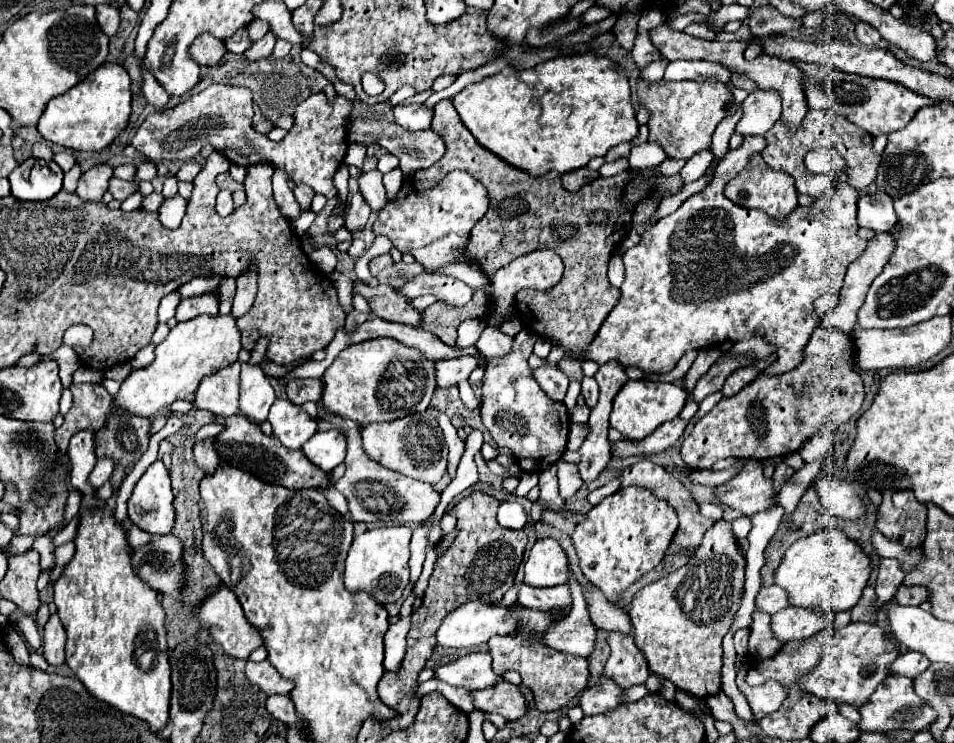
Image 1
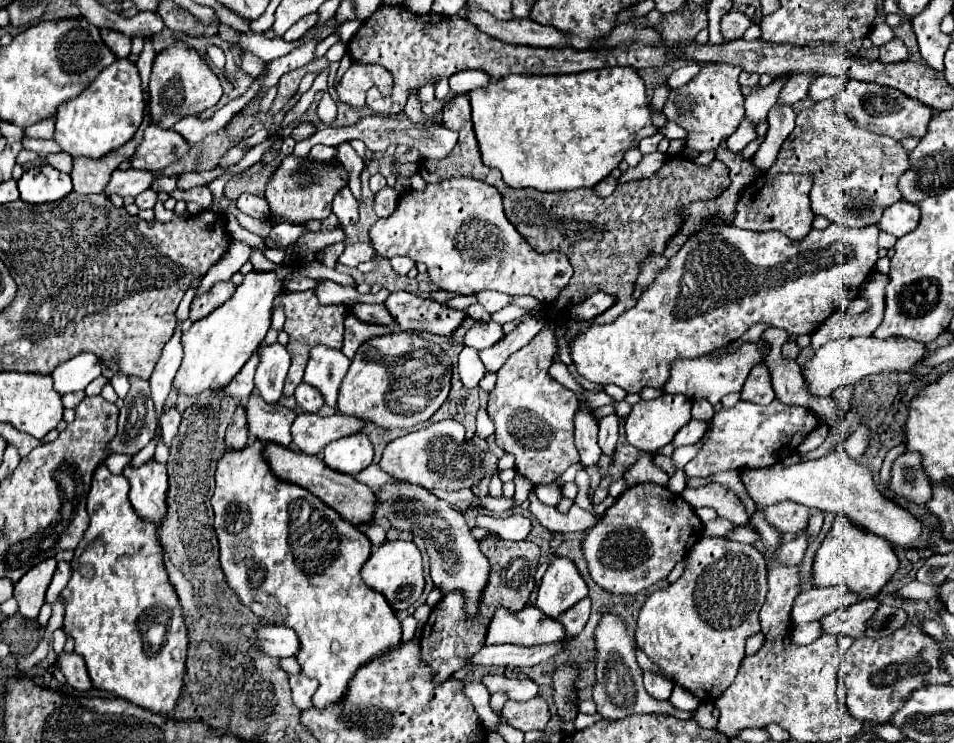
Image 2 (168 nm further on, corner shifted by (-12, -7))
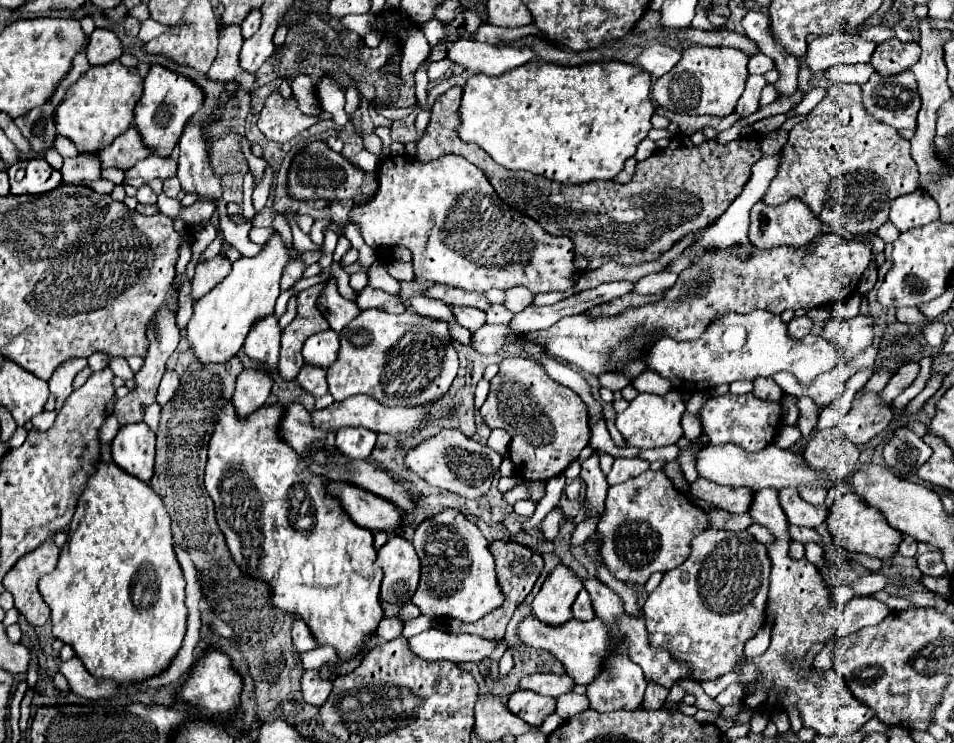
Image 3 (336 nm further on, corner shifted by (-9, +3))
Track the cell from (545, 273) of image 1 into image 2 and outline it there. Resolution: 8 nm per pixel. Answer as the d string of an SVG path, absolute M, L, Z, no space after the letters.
M451 178L441 180L439 184L427 184L425 192L405 192L399 196L399 204L389 218L377 220L369 230L373 248L385 256L393 258L397 254L409 256L415 262L423 262L429 270L429 278L441 288L459 294L475 294L479 290L497 290L505 294L529 294L543 304L551 304L557 294L567 286L573 276L573 266L567 256L561 252L539 254L515 234L515 228L509 224L503 212L501 194L479 180L473 178Z

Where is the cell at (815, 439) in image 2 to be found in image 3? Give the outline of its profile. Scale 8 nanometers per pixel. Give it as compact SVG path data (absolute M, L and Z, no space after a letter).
M780 426L774 438L774 446L780 448L790 448L792 444L796 444L800 440L800 430L798 426Z

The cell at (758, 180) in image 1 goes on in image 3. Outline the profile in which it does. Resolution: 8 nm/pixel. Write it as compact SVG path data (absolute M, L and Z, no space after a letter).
M788 200L780 206L766 206L764 202L758 202L750 212L750 242L760 250L770 250L776 246L806 248L818 234L822 234L820 220L800 200Z

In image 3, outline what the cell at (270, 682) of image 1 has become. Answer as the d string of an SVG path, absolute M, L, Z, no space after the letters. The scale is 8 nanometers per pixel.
M306 670L302 676L304 700L312 706L322 706L332 692L332 680L322 680L318 670Z

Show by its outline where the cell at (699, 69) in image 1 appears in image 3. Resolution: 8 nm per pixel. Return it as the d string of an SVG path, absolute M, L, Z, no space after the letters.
M654 44L650 48L644 48L640 52L640 56L636 56L634 62L630 62L630 64L638 66L640 70L648 72L654 78L660 78L666 72L670 72L670 68L674 68L674 64L678 60L680 60L678 50L672 50L672 48L662 46L662 44Z

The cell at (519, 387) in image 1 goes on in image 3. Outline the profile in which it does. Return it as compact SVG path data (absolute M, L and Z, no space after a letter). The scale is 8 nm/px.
M504 358L500 372L490 380L490 394L480 408L490 428L502 428L512 436L510 460L522 480L548 482L562 474L590 442L586 404L576 392L552 380L544 366L530 358Z

